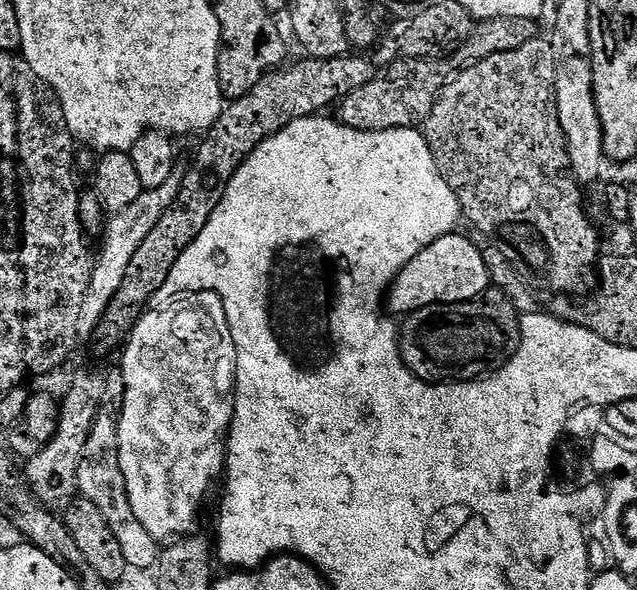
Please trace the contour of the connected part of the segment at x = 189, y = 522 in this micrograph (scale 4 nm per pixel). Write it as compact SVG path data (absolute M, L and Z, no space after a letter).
M187 293L179 296L177 299L171 300L170 305L166 305L163 309L154 309L155 307L147 308L146 312L139 317L136 324L134 324L134 330L130 333L130 336L121 350L122 353L122 383L126 387L126 391L122 395L122 413L118 417L118 458L120 459L120 471L124 475L124 481L126 483L126 490L128 491L130 502L132 503L132 509L136 511L136 517L140 519L140 523L144 523L144 527L147 528L148 533L152 535L160 543L170 543L175 539L181 539L189 537L195 532L194 529L198 525L198 516L202 513L202 504L206 501L206 496L214 489L214 484L219 484L220 478L223 476L226 468L226 454L228 452L228 434L230 427L234 423L234 398L238 392L238 352L236 351L236 343L232 339L232 331L230 330L230 324L228 323L228 315L224 311L224 303L220 299L220 295L215 293Z

